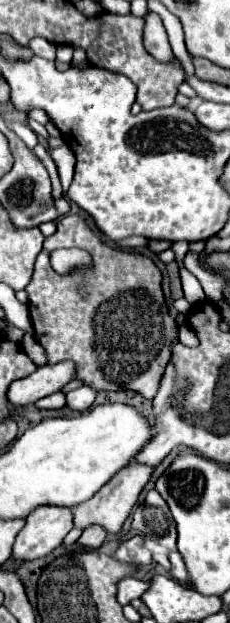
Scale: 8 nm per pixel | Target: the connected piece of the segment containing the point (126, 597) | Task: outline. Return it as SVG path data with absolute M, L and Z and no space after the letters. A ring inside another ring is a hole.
M125 578L125 580L121 580L119 592L117 592L117 600L125 606L125 604L129 604L131 600L141 598L143 592L145 592L147 588L149 588L149 584L143 582L143 580L137 580L137 578Z

